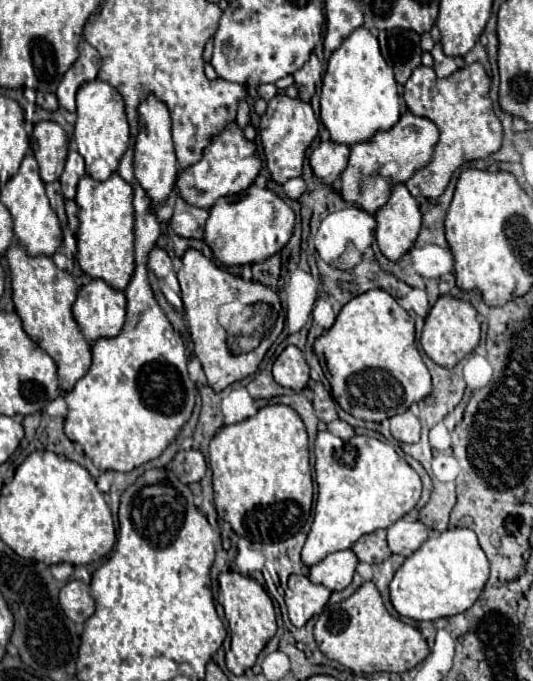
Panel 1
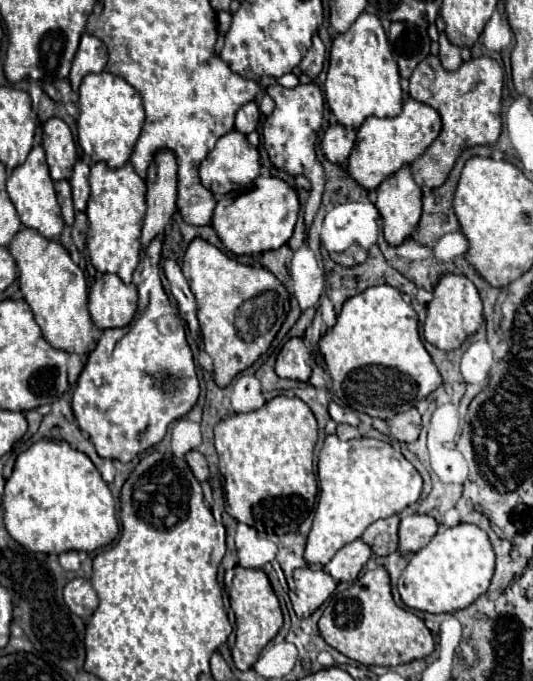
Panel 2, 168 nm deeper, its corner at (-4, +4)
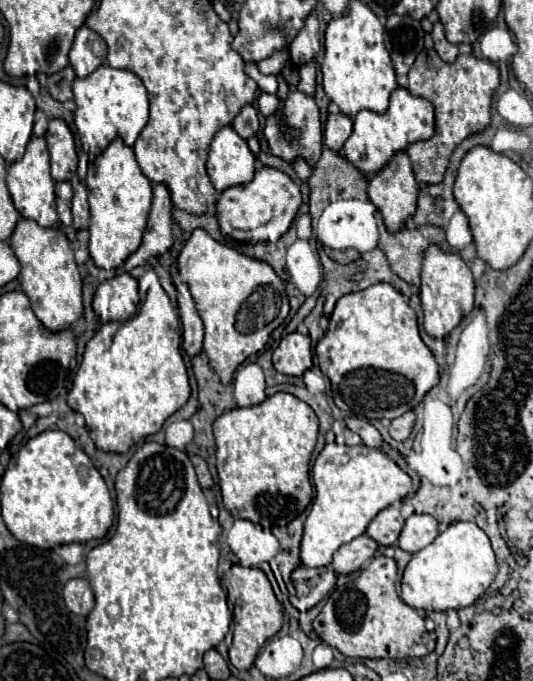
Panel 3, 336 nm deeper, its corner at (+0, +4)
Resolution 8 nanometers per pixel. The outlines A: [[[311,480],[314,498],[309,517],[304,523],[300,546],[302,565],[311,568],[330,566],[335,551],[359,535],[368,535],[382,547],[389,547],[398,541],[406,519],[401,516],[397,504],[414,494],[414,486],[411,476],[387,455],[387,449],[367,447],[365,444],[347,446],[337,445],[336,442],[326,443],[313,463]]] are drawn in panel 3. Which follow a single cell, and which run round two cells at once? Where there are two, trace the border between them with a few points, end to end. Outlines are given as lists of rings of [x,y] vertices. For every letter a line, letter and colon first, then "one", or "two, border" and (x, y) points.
A: two, border (396, 505), (389, 505), (383, 508), (368, 523), (364, 530), (365, 533)

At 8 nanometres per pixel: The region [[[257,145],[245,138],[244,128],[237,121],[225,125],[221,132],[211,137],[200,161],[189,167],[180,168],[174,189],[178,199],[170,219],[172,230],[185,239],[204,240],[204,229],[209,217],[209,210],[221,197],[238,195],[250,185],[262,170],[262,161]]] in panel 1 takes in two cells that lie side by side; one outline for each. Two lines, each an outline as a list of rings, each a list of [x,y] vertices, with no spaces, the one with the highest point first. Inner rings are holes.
[[[231,121],[211,137],[200,161],[180,168],[174,189],[179,193],[178,198],[188,205],[210,210],[221,197],[238,195],[254,184],[255,177],[262,170],[261,160],[255,142],[245,138],[244,128],[239,127],[237,121]]]
[[[176,199],[173,217],[170,219],[172,230],[185,239],[204,240],[204,229],[209,217],[208,209],[188,205],[183,199]]]

